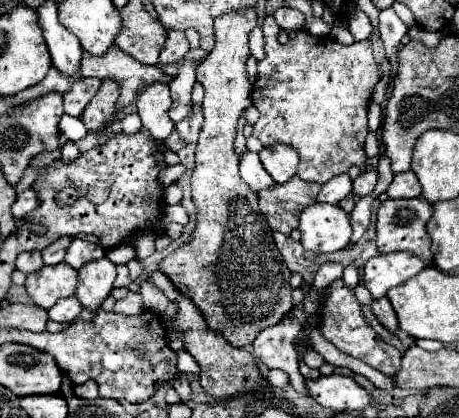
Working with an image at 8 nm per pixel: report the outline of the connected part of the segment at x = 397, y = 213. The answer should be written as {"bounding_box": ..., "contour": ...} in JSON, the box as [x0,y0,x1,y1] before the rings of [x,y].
{"bounding_box":[376,198,432,262],"contour":[[[412,198],[412,200],[386,200],[378,208],[378,222],[376,222],[376,244],[380,252],[398,252],[406,250],[416,256],[420,256],[424,262],[432,262],[430,252],[430,236],[426,232],[426,224],[432,216],[432,204],[424,198]]]}

